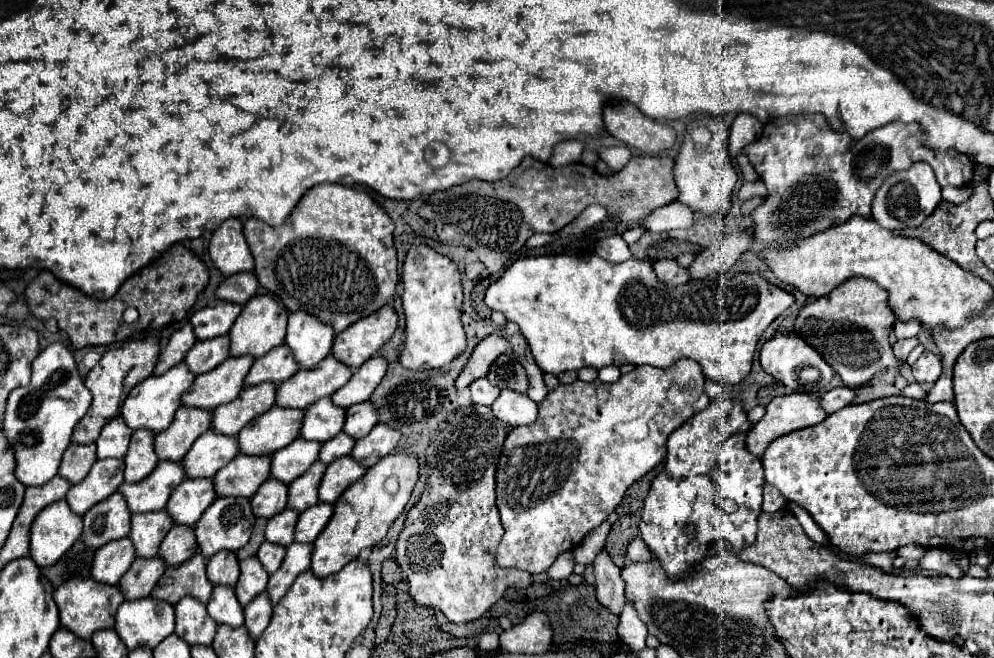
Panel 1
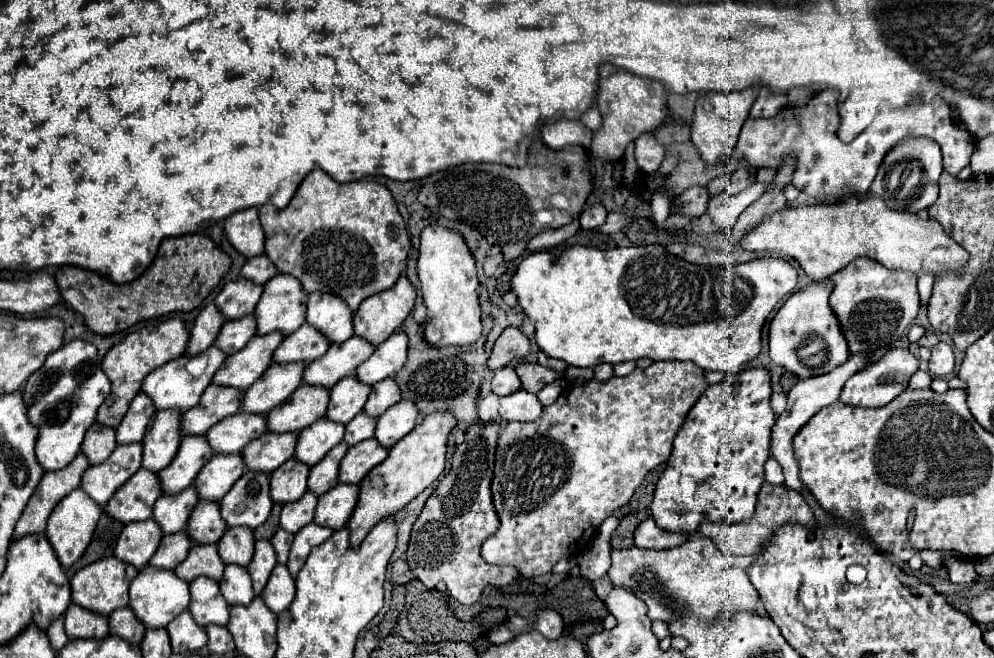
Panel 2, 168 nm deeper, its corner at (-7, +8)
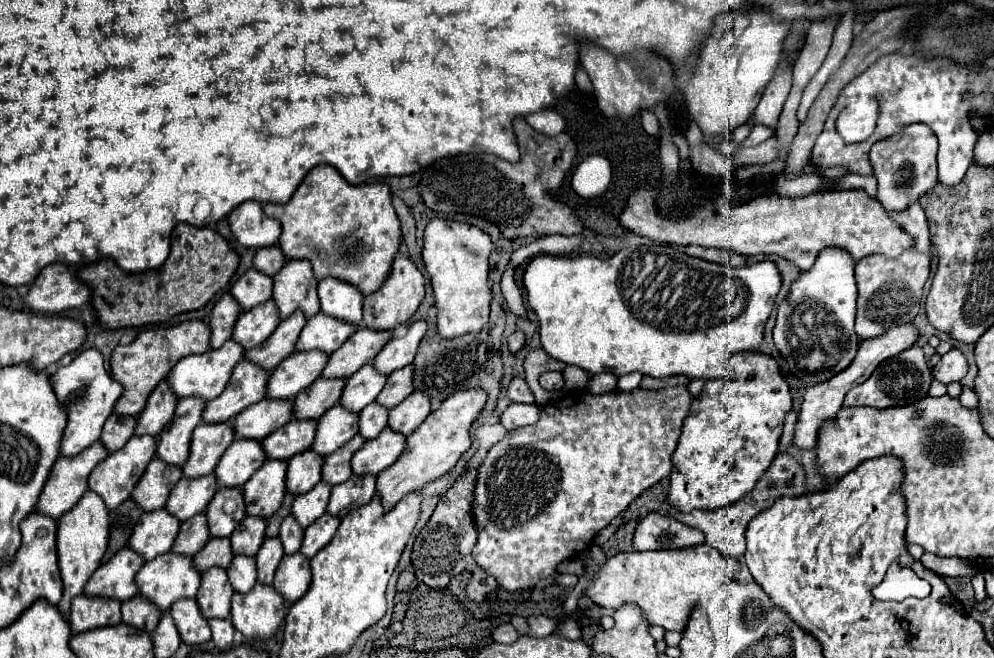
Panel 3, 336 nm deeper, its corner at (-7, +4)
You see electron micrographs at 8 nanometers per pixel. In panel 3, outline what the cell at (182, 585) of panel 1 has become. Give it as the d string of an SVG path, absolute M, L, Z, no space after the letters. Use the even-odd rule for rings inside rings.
M211 537L209 543L193 557L195 567L205 573L211 567L229 567L233 561L229 537Z

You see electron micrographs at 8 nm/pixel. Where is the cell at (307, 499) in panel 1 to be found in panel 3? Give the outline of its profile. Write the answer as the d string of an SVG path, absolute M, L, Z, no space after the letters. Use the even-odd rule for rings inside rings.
M355 435L349 443L345 443L343 447L339 447L335 453L325 457L323 463L323 481L329 485L339 485L343 481L347 481L353 471L351 471L351 457L355 455L355 451L359 451L363 447L365 439Z

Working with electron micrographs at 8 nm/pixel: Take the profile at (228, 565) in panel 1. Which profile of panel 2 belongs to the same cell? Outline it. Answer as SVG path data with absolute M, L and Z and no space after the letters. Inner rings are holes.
M233 527L227 529L227 533L219 539L219 557L225 565L239 565L247 567L253 557L253 531L245 527Z

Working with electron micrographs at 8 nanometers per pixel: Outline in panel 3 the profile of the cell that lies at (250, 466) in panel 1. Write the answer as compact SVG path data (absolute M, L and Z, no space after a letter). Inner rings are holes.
M291 419L279 431L263 439L263 449L269 459L291 459L295 453L301 453L311 447L315 439L317 421L299 421Z

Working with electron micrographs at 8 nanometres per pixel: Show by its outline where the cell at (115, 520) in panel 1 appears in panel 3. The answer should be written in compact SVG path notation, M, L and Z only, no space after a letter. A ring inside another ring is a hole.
M155 457L149 463L141 481L137 483L137 487L133 491L133 499L139 503L139 507L143 511L163 509L173 485L177 485L181 475L183 475L181 467L167 465L165 461L159 461Z

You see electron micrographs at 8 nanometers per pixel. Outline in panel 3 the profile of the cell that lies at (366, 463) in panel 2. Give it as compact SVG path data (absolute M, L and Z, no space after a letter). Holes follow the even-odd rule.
M385 427L379 437L367 441L355 455L353 455L353 473L381 473L383 469L391 467L405 449L405 437L395 433L391 427Z

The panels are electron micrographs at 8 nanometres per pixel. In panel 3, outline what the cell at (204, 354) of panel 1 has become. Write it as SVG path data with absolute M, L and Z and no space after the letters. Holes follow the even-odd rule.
M267 301L257 305L255 309L243 311L235 323L233 341L241 343L245 349L253 349L263 343L279 325L279 311L275 309L275 301Z

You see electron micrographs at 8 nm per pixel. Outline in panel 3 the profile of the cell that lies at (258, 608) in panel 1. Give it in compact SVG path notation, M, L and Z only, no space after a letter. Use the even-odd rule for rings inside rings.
M301 551L293 555L283 555L279 569L275 573L273 587L283 595L287 601L297 601L309 589L311 583L311 565L309 559L303 557Z

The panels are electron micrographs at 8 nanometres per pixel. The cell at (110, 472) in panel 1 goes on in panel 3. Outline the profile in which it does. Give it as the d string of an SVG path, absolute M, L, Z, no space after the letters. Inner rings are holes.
M143 435L143 437L131 437L125 447L121 447L115 453L109 453L107 459L103 459L89 477L89 489L99 493L107 505L107 509L115 509L121 505L135 489L139 479L143 477L149 461L155 457L155 437Z

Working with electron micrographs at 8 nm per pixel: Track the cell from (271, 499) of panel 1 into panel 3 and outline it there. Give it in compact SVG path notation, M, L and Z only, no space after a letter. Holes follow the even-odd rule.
M307 449L291 457L287 467L287 491L293 495L311 491L321 481L323 459L325 457L315 453L313 449Z

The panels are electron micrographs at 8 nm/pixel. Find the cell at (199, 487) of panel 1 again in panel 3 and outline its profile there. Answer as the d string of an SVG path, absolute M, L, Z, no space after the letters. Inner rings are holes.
M235 439L225 455L221 457L215 475L225 487L245 485L247 479L267 461L261 441L239 441Z

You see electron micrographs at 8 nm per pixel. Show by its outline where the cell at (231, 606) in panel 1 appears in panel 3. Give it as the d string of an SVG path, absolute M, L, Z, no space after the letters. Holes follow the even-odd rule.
M235 557L231 567L227 569L229 581L235 591L247 593L257 583L257 569L255 569L255 557Z

